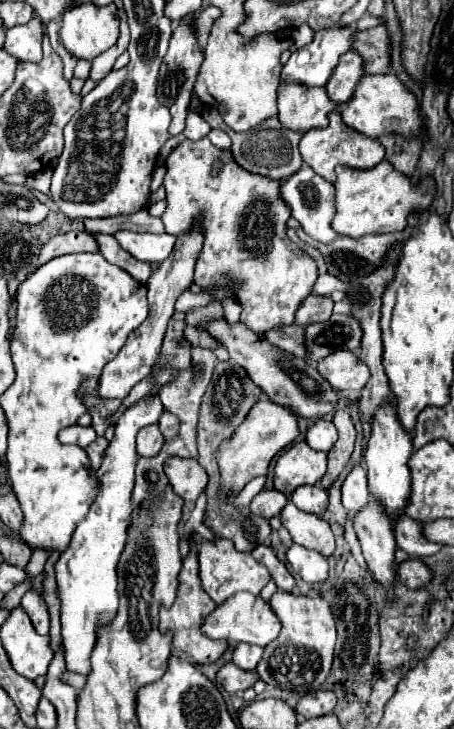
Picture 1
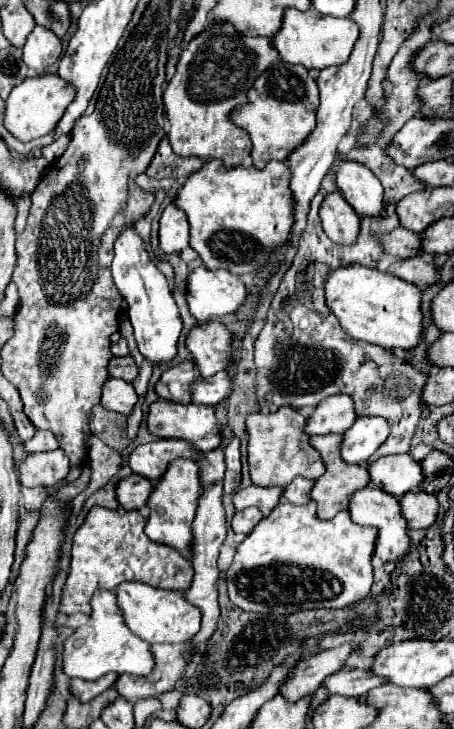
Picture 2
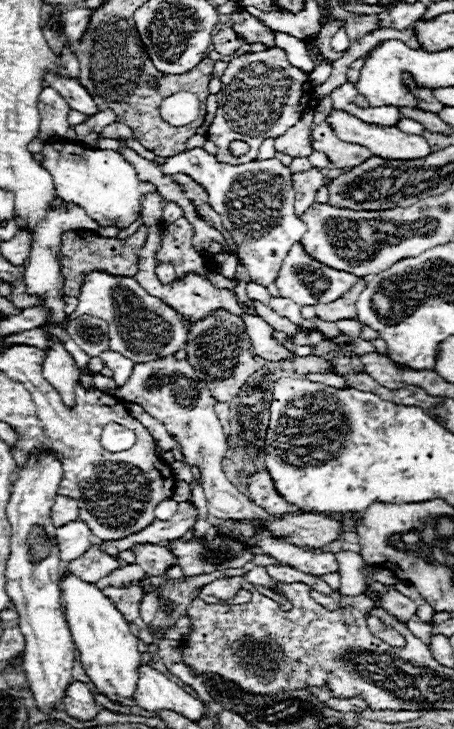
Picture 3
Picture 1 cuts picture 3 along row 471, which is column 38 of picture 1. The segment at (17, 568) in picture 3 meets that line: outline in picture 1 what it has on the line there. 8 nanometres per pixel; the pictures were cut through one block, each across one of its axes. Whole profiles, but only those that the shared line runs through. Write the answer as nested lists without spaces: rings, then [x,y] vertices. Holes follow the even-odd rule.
[[[32,18],[26,24],[6,30],[4,50],[24,62],[42,60],[42,20]]]

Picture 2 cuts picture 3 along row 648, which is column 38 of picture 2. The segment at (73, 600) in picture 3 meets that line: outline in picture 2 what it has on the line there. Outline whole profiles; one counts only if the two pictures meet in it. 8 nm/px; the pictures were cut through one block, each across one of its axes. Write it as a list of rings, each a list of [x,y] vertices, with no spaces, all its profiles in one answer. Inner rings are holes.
[[[42,74],[34,78],[26,78],[20,82],[6,100],[6,112],[4,112],[4,128],[20,142],[30,142],[34,138],[50,134],[62,114],[66,112],[66,106],[74,100],[74,86],[68,86],[62,78],[52,74]]]

